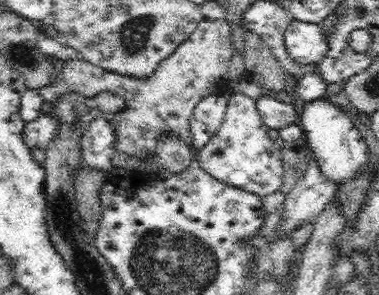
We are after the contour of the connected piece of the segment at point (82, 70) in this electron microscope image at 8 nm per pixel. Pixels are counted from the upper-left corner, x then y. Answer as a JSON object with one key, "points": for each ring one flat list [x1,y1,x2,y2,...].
{"points":[[205,18,188,40,158,64,151,78,136,79,101,69,83,59,68,60,61,63,61,71,52,84,37,92,47,103,56,102,69,93,78,93,91,99,104,91,122,96,126,100,125,109,108,115,116,133,115,147,124,154,147,158,156,150,159,138,166,133,174,133,191,145,190,117,195,106,208,96,231,92,232,83,228,73,234,51,231,36,232,30,225,18]]}

